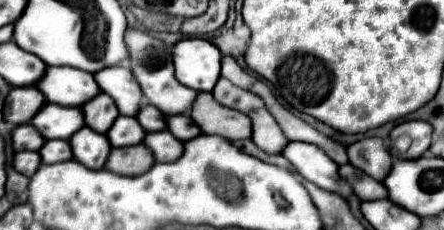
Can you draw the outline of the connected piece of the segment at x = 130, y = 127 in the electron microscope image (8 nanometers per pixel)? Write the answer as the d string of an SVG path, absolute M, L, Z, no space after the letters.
M119 116L115 124L109 128L107 138L109 138L109 144L115 148L133 146L145 138L145 130L141 128L141 124L137 124L133 116Z

